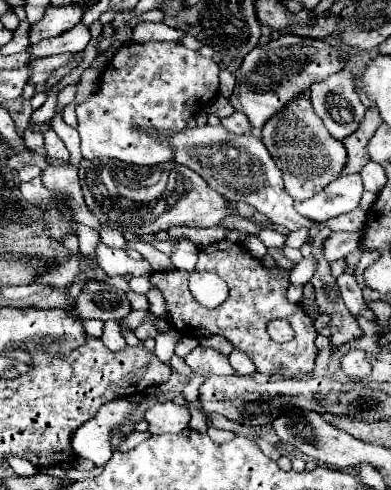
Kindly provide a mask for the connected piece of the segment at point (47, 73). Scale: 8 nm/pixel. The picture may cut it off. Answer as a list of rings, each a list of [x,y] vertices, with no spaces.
[[[62,53],[62,55],[52,55],[52,57],[42,57],[42,59],[34,59],[32,61],[32,75],[30,75],[30,83],[46,83],[54,71],[66,63],[70,63],[72,59],[76,59],[76,53]]]

